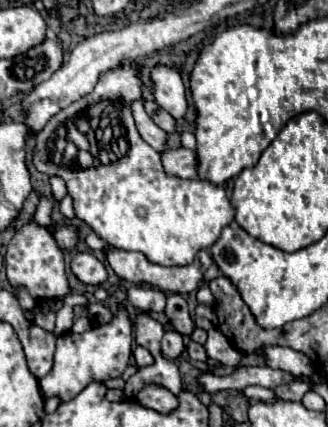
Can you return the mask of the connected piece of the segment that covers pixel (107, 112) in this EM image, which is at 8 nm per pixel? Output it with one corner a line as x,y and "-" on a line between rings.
130,62
128,66
116,66
116,70
106,70
100,74
90,94
60,110
42,128
42,132
36,134
32,164
38,172
60,176
66,182
68,194
74,200
76,218
88,224
110,246
142,252
150,262
160,266
186,266
200,250
208,250
220,238
222,228
234,220
234,210
222,186
204,180
172,178
172,174
164,174
160,154
140,138
132,118
132,102
144,102
144,82
140,72
142,66

